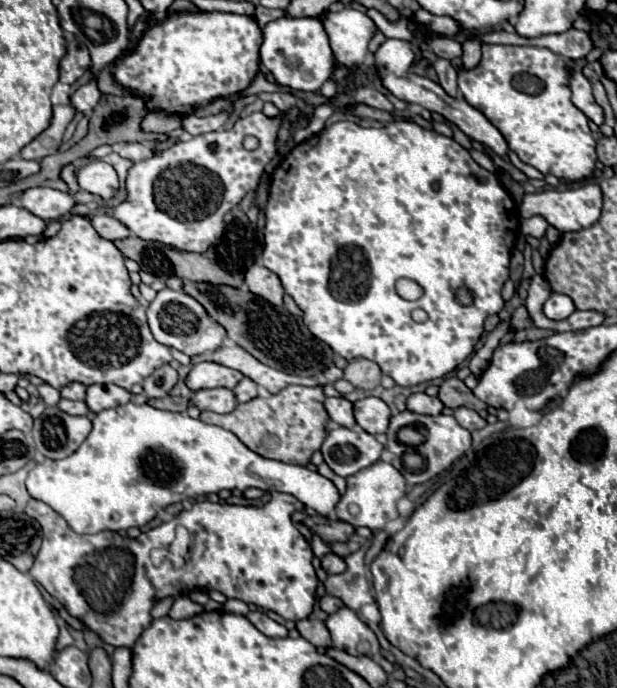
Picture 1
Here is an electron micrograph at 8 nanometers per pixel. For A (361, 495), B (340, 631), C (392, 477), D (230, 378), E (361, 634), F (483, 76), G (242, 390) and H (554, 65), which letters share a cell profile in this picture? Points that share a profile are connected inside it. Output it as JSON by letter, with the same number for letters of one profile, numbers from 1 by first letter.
{"A":1,"B":2,"C":1,"D":3,"E":2,"F":4,"G":5,"H":4}

